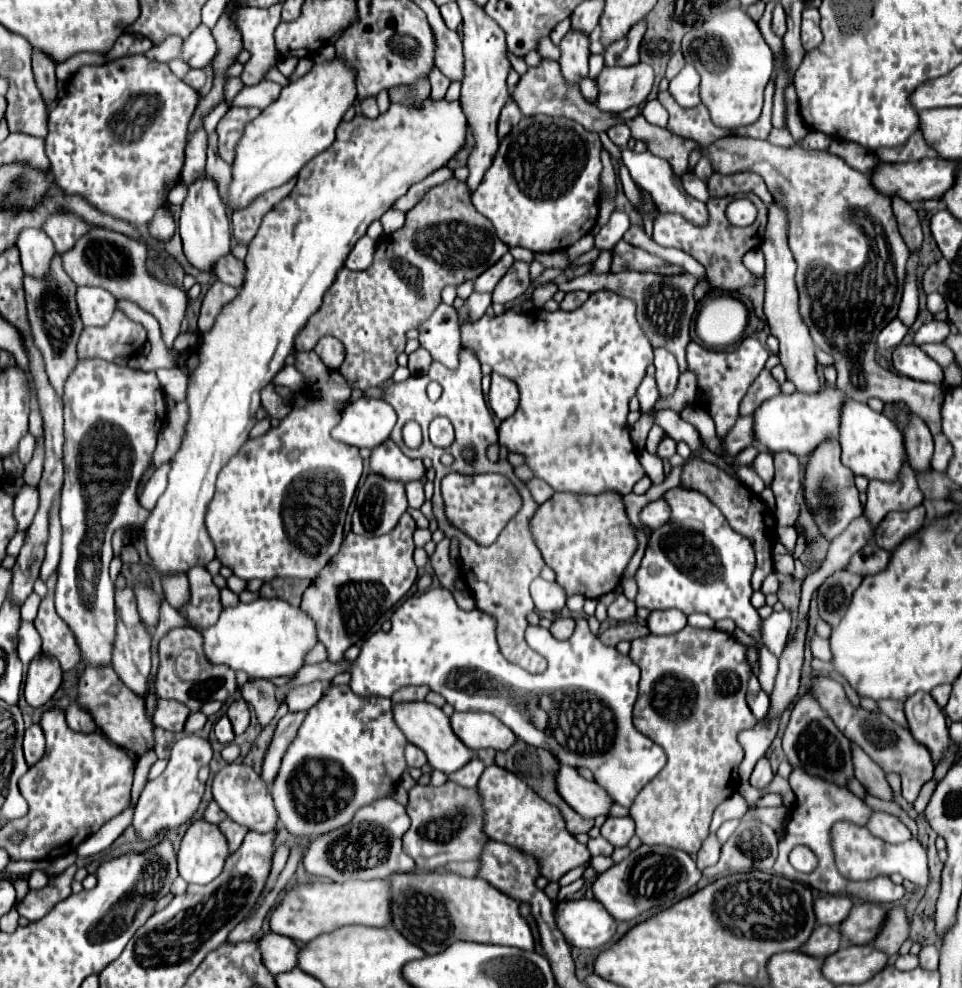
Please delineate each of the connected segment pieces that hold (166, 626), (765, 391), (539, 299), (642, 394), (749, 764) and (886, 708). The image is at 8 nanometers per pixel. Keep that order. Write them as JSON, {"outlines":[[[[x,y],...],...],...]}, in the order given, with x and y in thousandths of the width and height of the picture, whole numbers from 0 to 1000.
{"outlines":[[[[172,605],[167,610],[166,614],[166,629],[163,636],[158,642],[157,650],[157,661],[164,657],[164,652],[168,643],[173,642],[177,637],[183,635],[192,635],[195,634],[196,630],[190,626],[181,615],[179,615]]],[[[793,374],[785,383],[785,389],[781,389],[777,401],[772,403],[772,409],[768,411],[768,419],[770,421],[781,419],[793,405],[797,405],[797,403],[801,403],[806,399],[810,399],[810,389],[804,385],[804,381],[801,381],[799,374]]],[[[569,285],[569,287],[562,287],[560,291],[554,294],[554,304],[556,304],[556,312],[564,312],[564,308],[575,302],[575,298],[580,295],[579,287],[577,285]]],[[[670,381],[670,383],[668,383],[666,391],[662,393],[662,403],[664,403],[664,407],[666,407],[666,415],[668,415],[668,417],[673,417],[673,415],[677,415],[677,413],[681,411],[681,407],[683,407],[683,403],[685,403],[681,383],[677,383],[677,381]]],[[[810,729],[804,735],[799,733],[799,737],[795,737],[793,731],[789,731],[785,737],[774,739],[774,741],[768,743],[768,751],[770,751],[772,759],[774,759],[774,767],[768,773],[768,785],[770,785],[770,789],[779,789],[785,771],[791,765],[795,765],[797,757],[801,755],[801,751],[804,751],[804,747],[808,743],[808,735],[810,735]]],[[[912,709],[912,715],[916,721],[920,721],[924,727],[928,727],[932,733],[943,735],[941,723],[939,723],[939,711],[937,709]]]]}

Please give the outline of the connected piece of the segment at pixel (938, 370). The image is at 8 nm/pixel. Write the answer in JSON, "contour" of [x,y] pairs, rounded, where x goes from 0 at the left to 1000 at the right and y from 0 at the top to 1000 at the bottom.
{"contour":[[[932,350],[928,354],[928,370],[935,379],[957,387],[980,387],[980,372],[966,362],[955,350]]]}

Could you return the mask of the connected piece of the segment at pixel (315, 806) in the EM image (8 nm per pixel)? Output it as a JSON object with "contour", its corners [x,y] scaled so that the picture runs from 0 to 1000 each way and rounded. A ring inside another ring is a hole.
{"contour":[[[361,692],[340,696],[332,713],[321,719],[302,757],[298,757],[294,773],[290,777],[290,785],[286,785],[282,796],[290,830],[302,846],[327,848],[334,846],[334,842],[354,838],[357,834],[365,832],[365,826],[375,816],[392,808],[400,808],[406,804],[406,800],[413,798],[417,783],[423,777],[419,763],[423,747],[409,731],[406,719],[406,709],[398,709],[396,704],[390,704],[390,709],[373,709],[373,704],[369,704],[369,700],[365,700]]]}

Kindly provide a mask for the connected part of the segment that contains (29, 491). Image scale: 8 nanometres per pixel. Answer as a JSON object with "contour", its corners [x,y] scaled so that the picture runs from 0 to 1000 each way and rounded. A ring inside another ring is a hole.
{"contour":[[[24,490],[20,500],[16,502],[16,524],[20,528],[20,536],[28,536],[41,512],[41,496],[38,492]]]}

